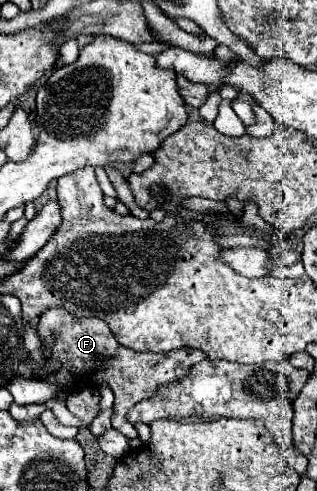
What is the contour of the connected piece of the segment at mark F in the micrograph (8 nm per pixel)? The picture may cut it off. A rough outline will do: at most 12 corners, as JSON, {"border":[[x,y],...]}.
{"border":[[49,308],[55,336],[37,380],[67,392],[109,386],[111,426],[137,438],[127,412],[205,360],[121,346],[99,318]]}

